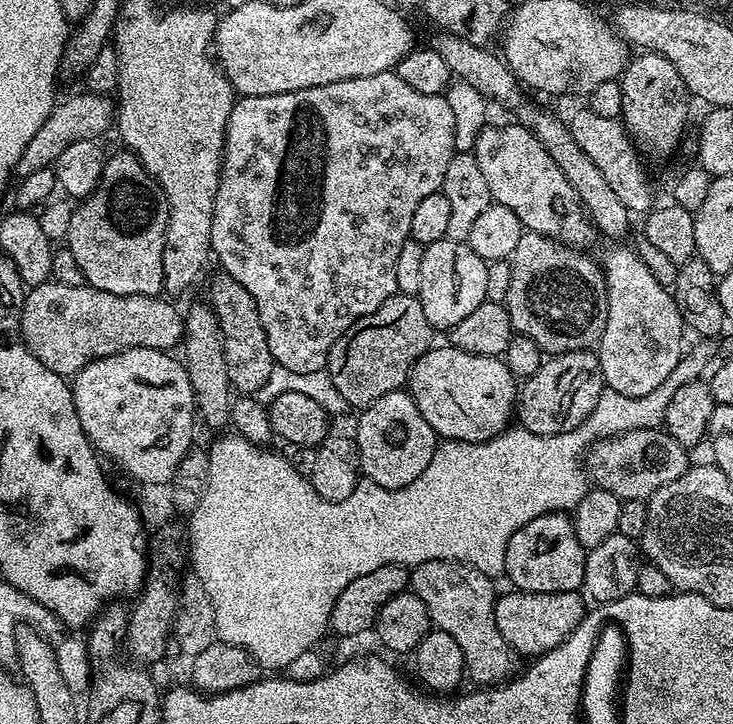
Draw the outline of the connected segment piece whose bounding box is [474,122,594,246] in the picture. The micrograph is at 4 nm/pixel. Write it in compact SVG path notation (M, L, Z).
M515 122L504 124L501 128L486 126L476 139L474 151L478 158L478 166L482 166L482 174L486 174L486 182L490 182L493 201L514 210L527 231L558 238L561 244L569 246L584 246L588 235L593 235L593 225L583 204L580 203L574 186L570 186L566 174L562 174L562 170L554 162L554 158L550 158L542 142L538 142L536 135L527 128Z

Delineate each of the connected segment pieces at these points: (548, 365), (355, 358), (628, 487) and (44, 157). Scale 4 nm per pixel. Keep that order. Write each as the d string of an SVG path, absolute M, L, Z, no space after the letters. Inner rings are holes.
M595 351L562 352L545 359L538 374L523 381L518 392L518 424L535 436L557 436L578 427L598 406L598 398L606 391L604 375L600 369L600 358Z
M391 296L374 314L366 314L334 342L328 355L326 376L332 379L336 392L356 410L373 404L382 394L401 391L412 375L412 367L433 347L434 329L426 322L419 296Z
M639 428L597 441L591 447L586 464L591 481L597 487L606 489L622 502L645 501L662 486L685 473L690 466L688 456L689 451L665 431Z
M81 90L77 96L69 100L61 99L53 108L52 112L42 122L38 134L30 138L30 146L22 152L22 158L16 164L15 175L23 178L34 174L34 170L49 167L70 146L70 142L82 142L83 140L94 140L103 137L103 132L114 124L114 100L111 95L99 92Z

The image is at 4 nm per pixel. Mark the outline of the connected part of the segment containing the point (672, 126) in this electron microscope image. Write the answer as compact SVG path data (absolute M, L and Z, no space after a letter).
M645 51L636 55L629 59L628 67L619 77L624 111L622 123L645 157L653 156L656 160L664 160L675 154L676 147L684 136L684 127L688 124L690 93L674 62L658 52Z

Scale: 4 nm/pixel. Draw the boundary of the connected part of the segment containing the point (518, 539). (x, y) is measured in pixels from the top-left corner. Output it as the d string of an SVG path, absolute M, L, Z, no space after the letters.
M551 512L528 522L510 538L504 555L503 575L512 579L511 587L521 592L574 592L583 589L585 548L578 542L571 519L564 512Z

